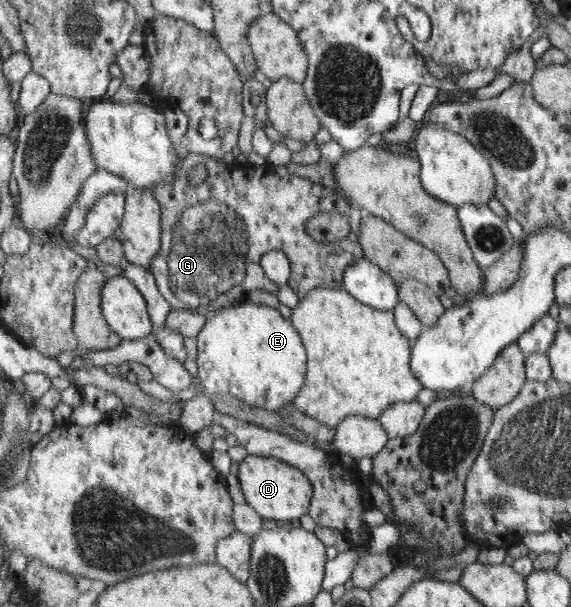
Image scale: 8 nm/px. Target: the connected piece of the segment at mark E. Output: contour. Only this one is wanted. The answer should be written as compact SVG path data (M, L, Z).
M251 299L219 309L198 337L199 378L206 392L230 394L251 406L278 412L296 400L308 375L308 351L291 320Z

